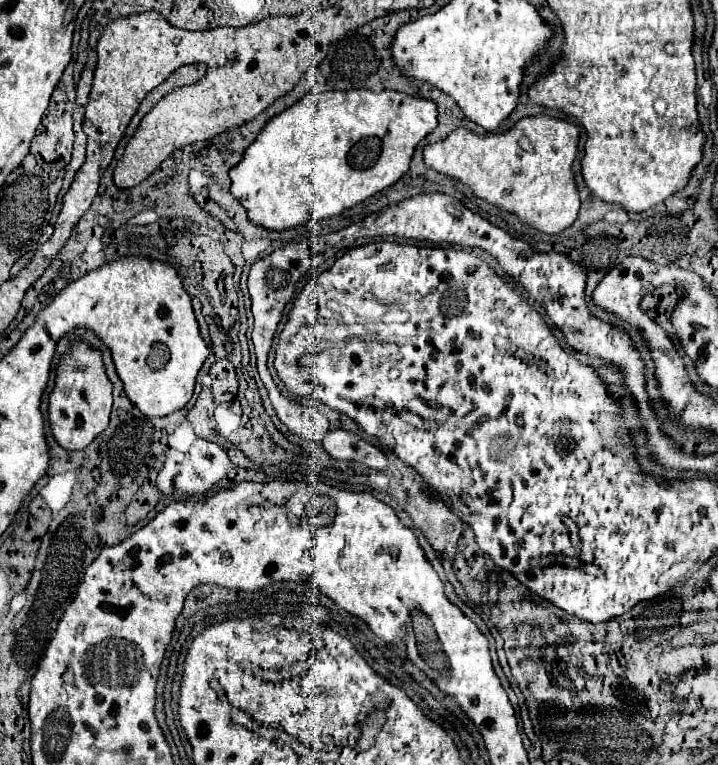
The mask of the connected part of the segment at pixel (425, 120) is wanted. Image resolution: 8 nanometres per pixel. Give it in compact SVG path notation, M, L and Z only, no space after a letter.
M365 89L307 93L301 101L273 117L247 147L243 159L229 169L231 195L245 207L251 223L271 231L285 231L311 219L329 219L395 185L407 173L417 143L435 127L435 103L407 93L373 93Z

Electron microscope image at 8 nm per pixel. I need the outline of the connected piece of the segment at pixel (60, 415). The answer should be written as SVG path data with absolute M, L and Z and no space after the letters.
M77 341L57 367L55 389L49 397L51 431L61 447L85 449L109 423L111 413L111 381L105 375L101 355L87 343Z

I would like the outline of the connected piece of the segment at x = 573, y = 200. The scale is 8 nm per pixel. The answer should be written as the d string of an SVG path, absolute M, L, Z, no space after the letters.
M549 115L523 117L505 133L477 135L467 129L427 145L423 161L433 171L467 185L479 199L515 215L521 223L545 235L559 235L573 225L579 213L579 193L571 165L577 157L579 127Z

